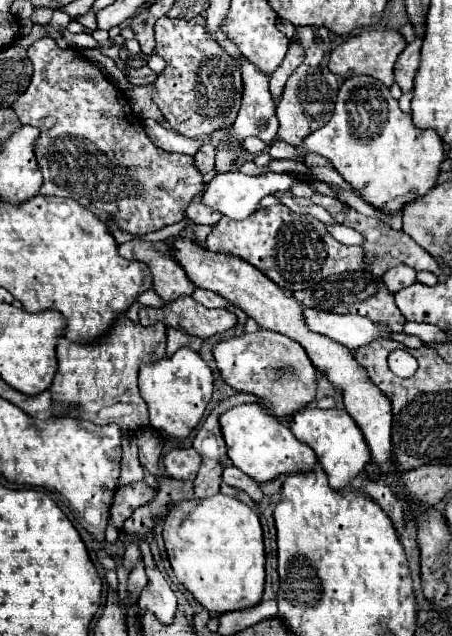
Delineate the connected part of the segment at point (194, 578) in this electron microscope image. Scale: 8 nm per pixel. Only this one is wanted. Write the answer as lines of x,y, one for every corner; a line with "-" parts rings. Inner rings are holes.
217,493
205,499
179,501
171,507
163,525
165,549
169,563
175,571
179,583
211,613
227,613
251,607
259,603
265,585
265,549
263,549
263,531
257,513
243,501

